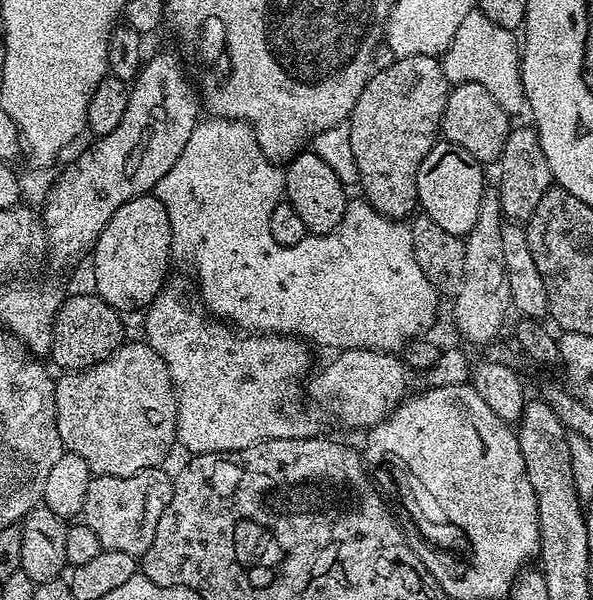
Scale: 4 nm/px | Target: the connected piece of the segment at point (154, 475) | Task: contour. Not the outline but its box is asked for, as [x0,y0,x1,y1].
[80,467,173,557]

